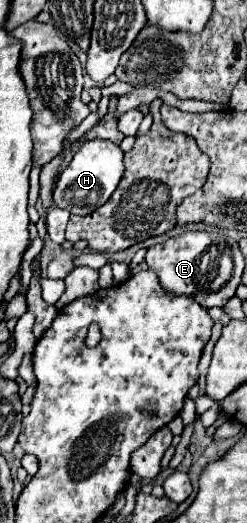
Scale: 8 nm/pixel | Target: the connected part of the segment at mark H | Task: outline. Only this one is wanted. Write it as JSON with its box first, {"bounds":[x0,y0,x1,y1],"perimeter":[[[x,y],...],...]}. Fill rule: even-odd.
{"bounds":[54,140,124,216],"perimeter":[[[86,140],[80,150],[74,154],[70,166],[62,172],[58,180],[58,188],[54,190],[54,202],[68,210],[70,214],[80,214],[86,216],[88,212],[94,212],[98,206],[106,204],[106,200],[112,196],[116,190],[122,174],[124,174],[124,152],[120,146],[116,146],[110,140]]]}

